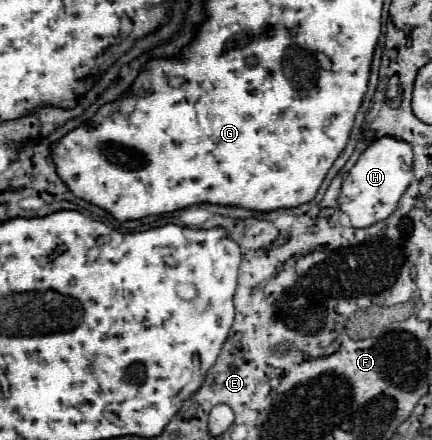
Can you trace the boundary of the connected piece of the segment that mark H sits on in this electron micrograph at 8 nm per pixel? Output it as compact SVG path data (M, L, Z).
M383 136L377 138L355 162L347 178L343 180L341 194L339 194L339 208L349 214L351 224L355 228L365 228L375 222L385 220L395 208L407 186L411 184L411 170L413 170L413 156L411 146L399 138Z

